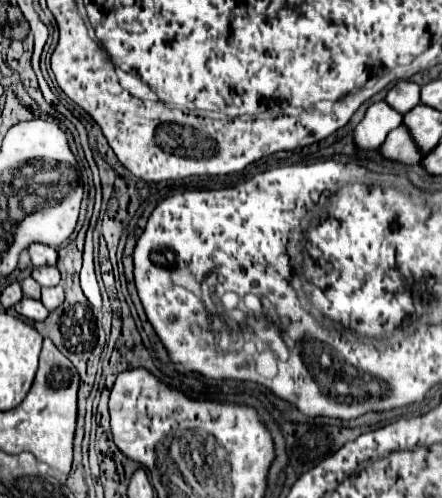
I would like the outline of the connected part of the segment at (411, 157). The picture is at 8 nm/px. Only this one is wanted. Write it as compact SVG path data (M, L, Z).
M402 127L390 131L386 141L380 145L378 151L384 159L390 159L390 161L396 161L396 163L402 163L402 165L414 165L424 155L422 151L418 151L414 147L414 141L410 141L410 133Z

